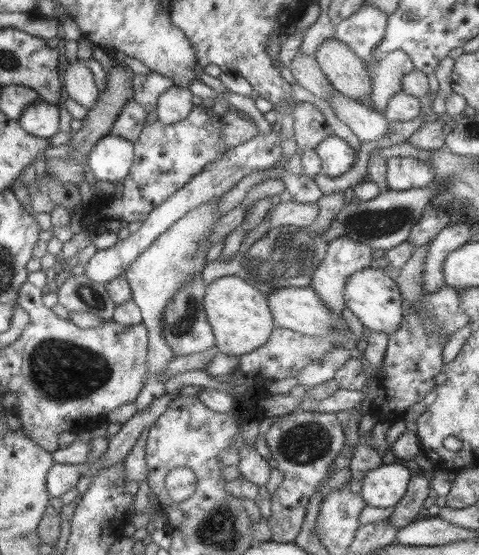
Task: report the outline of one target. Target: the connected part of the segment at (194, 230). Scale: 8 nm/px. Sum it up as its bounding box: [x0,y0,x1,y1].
[123,196,221,411]

